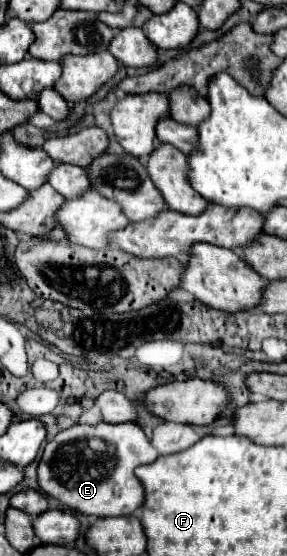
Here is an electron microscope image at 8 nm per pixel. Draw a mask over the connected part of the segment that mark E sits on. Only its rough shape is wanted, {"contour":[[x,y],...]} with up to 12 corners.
{"contour":[[138,423],[72,425],[40,489],[76,513],[130,515],[158,459]]}

